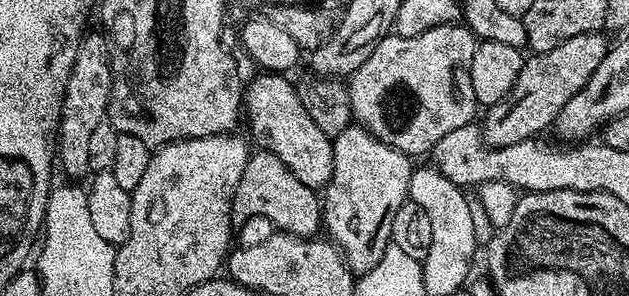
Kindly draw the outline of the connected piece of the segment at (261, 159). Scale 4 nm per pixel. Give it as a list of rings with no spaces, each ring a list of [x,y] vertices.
[[[258,149],[250,153],[246,167],[243,169],[241,183],[239,188],[235,188],[233,197],[234,223],[249,222],[252,218],[266,218],[280,233],[293,234],[296,238],[311,238],[322,229],[323,202],[318,191],[307,188],[307,184],[302,184],[299,176],[295,176],[295,172],[291,172],[291,168],[287,168],[287,164],[279,160],[279,156],[275,156],[269,150]]]

